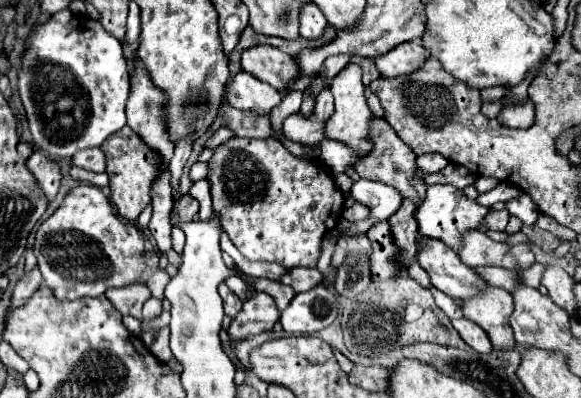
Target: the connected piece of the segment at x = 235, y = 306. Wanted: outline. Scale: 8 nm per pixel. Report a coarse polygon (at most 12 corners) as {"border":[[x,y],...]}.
{"border":[[220,283],[218,293],[224,301],[224,313],[234,318],[242,309],[243,303]]}

